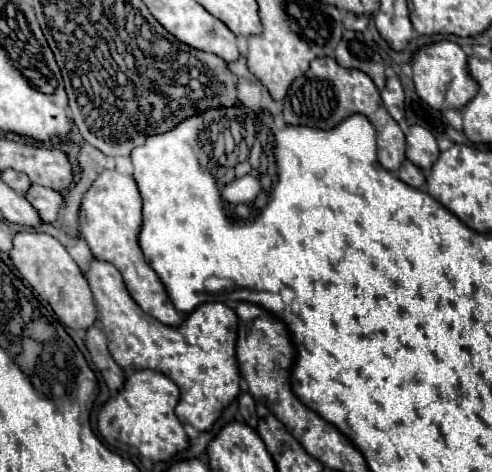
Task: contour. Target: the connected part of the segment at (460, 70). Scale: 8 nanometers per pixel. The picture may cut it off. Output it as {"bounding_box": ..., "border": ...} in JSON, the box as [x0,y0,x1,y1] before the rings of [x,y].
{"bounding_box":[412,41,476,111],"border":[[[438,41],[416,49],[412,61],[412,79],[416,93],[422,101],[430,107],[444,111],[444,109],[462,109],[474,95],[476,95],[476,81],[468,77],[468,57],[462,47],[454,41]]]}

